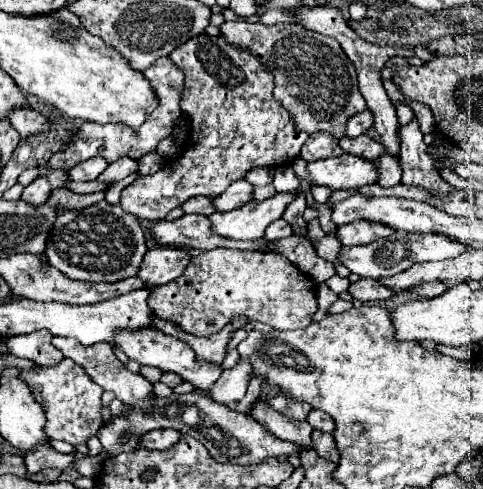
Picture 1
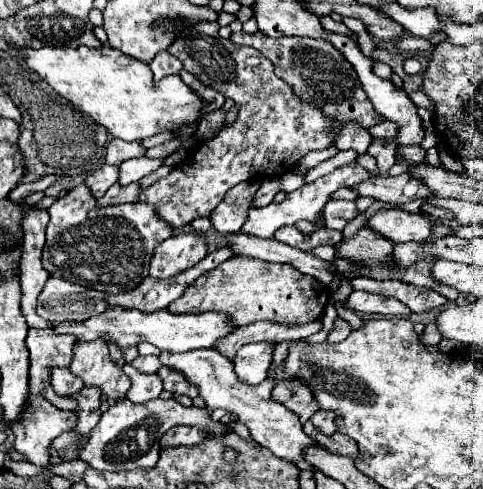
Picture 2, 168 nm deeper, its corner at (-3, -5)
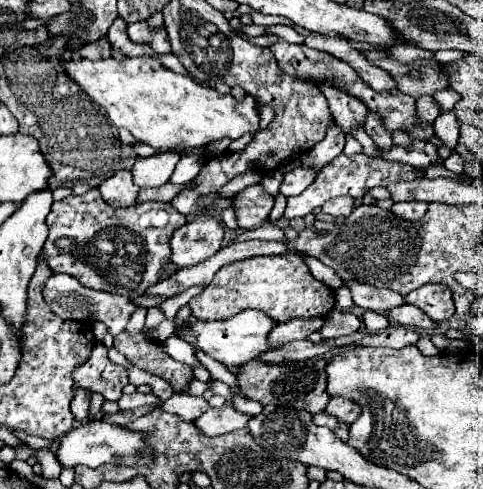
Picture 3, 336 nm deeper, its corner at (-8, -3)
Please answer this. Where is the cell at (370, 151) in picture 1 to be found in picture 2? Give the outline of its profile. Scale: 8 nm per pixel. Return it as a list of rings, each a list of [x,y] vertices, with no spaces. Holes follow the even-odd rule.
[[[347,123],[343,127],[343,131],[337,135],[335,147],[339,147],[339,149],[353,149],[353,151],[357,151],[361,155],[361,153],[367,153],[371,141],[373,141],[373,137],[365,129],[361,129],[359,125]]]

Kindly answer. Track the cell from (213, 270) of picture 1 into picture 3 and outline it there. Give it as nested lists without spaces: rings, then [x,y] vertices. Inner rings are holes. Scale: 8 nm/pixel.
[[[284,253],[276,257],[252,257],[224,265],[214,275],[212,283],[200,295],[190,299],[188,305],[192,315],[200,321],[230,319],[244,309],[260,309],[278,323],[286,323],[298,317],[324,317],[334,307],[334,291],[312,277],[302,255]]]

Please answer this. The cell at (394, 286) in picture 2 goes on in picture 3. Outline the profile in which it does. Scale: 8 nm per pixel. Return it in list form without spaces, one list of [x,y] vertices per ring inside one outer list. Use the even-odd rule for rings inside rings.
[[[424,285],[406,295],[406,301],[422,309],[428,317],[436,321],[446,321],[454,315],[452,293],[444,285]]]

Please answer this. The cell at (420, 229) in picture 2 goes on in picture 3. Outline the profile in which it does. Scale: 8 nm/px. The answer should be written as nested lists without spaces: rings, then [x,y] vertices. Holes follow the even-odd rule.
[[[404,201],[404,203],[394,203],[392,207],[394,215],[408,221],[420,221],[426,211],[428,211],[428,203],[424,201]]]

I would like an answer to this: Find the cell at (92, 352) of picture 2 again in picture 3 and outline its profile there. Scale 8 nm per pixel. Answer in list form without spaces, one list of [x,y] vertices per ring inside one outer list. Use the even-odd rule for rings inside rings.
[[[100,343],[94,347],[90,359],[74,371],[72,379],[78,387],[84,387],[84,391],[100,393],[108,401],[118,401],[122,387],[128,385],[126,369],[112,363],[108,359],[108,349]]]

